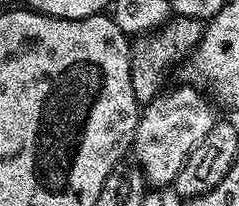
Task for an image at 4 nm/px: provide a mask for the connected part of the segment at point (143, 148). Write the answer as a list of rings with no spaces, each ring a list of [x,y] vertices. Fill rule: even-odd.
[[[175,88],[142,105],[133,141],[134,163],[151,186],[174,185],[177,174],[185,166],[189,154],[203,141],[217,123],[215,108],[195,88]]]

